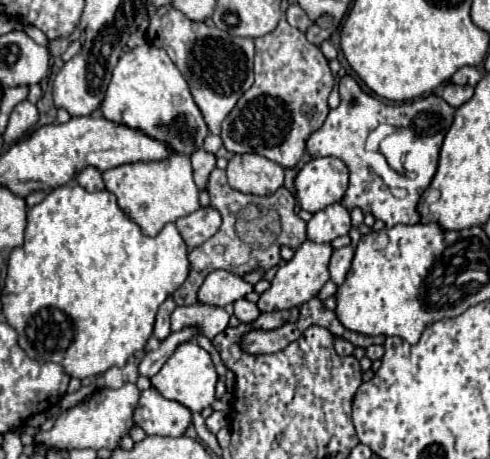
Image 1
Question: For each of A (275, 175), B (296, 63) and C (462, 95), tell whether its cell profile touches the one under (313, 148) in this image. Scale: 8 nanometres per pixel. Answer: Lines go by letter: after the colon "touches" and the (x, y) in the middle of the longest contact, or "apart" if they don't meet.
A: apart
B: touches (316, 130)
C: touches (445, 101)

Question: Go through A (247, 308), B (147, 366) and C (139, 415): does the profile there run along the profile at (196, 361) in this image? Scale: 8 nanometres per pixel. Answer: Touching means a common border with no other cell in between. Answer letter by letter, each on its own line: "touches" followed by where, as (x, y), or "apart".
A: apart
B: touches (172, 353)
C: touches (172, 399)

